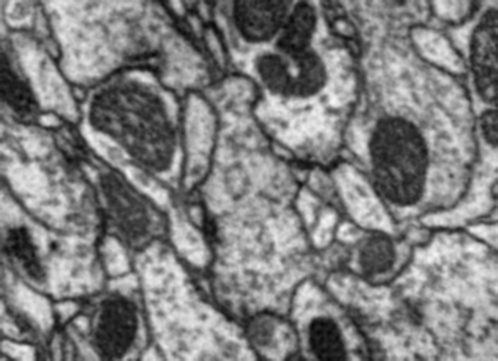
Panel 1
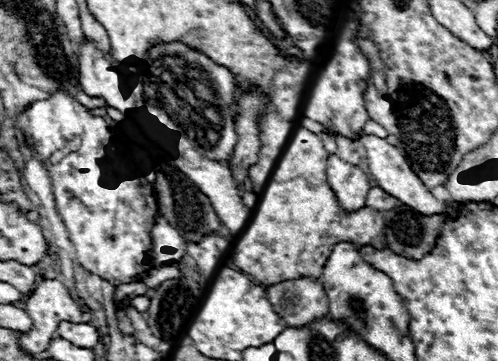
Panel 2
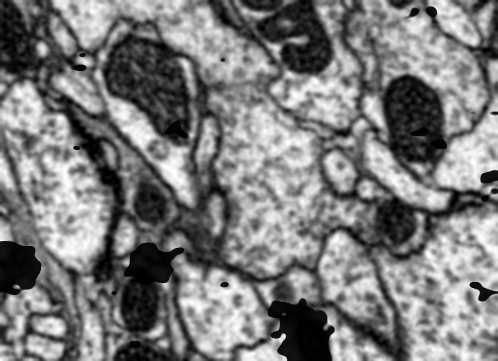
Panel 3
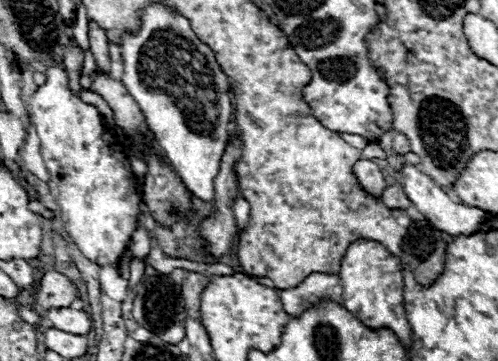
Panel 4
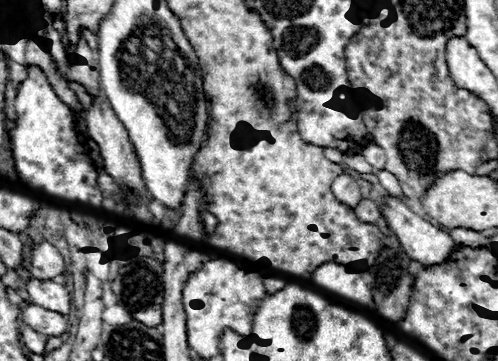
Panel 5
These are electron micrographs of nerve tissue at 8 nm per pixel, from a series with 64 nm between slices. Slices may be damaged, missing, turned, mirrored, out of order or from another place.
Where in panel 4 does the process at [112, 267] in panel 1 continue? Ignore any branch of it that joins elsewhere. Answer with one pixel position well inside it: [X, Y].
[141, 244]

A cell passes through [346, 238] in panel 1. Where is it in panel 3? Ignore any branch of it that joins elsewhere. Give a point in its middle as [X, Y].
[367, 189]

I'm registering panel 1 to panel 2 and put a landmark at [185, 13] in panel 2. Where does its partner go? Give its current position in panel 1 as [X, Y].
[138, 32]

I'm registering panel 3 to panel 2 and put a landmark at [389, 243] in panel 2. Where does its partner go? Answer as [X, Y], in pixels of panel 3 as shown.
[377, 237]

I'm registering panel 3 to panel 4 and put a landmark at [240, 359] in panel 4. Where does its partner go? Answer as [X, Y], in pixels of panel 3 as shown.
[225, 353]

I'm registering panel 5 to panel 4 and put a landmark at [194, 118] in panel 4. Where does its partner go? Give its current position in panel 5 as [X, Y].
[167, 131]

